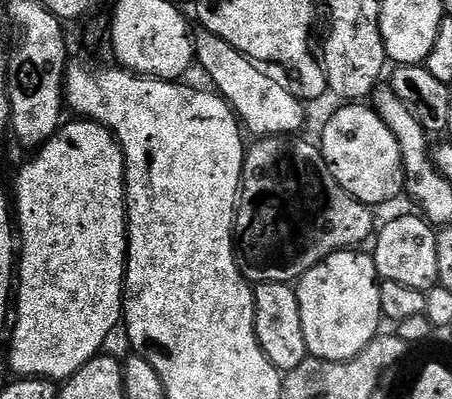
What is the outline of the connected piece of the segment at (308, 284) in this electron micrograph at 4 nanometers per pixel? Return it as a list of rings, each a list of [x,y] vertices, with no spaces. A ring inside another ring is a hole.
[[[343,249],[341,253],[334,253],[331,257],[326,257],[323,261],[318,262],[318,264],[311,267],[305,275],[296,283],[296,288],[298,290],[298,302],[300,303],[300,327],[304,327],[304,343],[306,344],[306,352],[309,356],[319,357],[320,359],[324,359],[325,361],[347,361],[348,359],[352,359],[356,355],[360,355],[360,351],[364,351],[364,347],[368,347],[368,343],[373,341],[375,337],[379,336],[380,330],[378,329],[381,325],[384,325],[384,318],[382,312],[380,311],[380,278],[378,272],[376,271],[376,267],[374,266],[374,258],[371,256],[369,252],[366,253],[358,253],[362,251],[355,251],[354,249]]]

